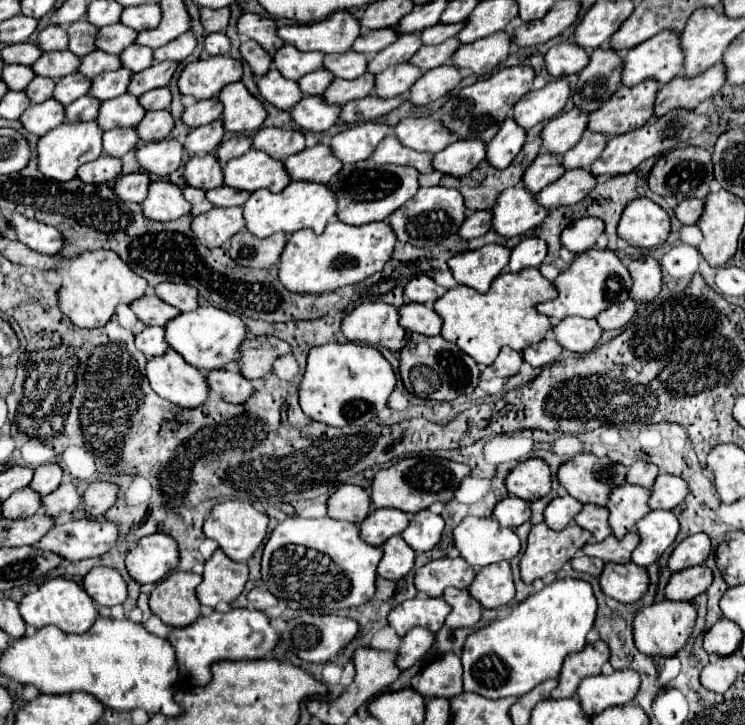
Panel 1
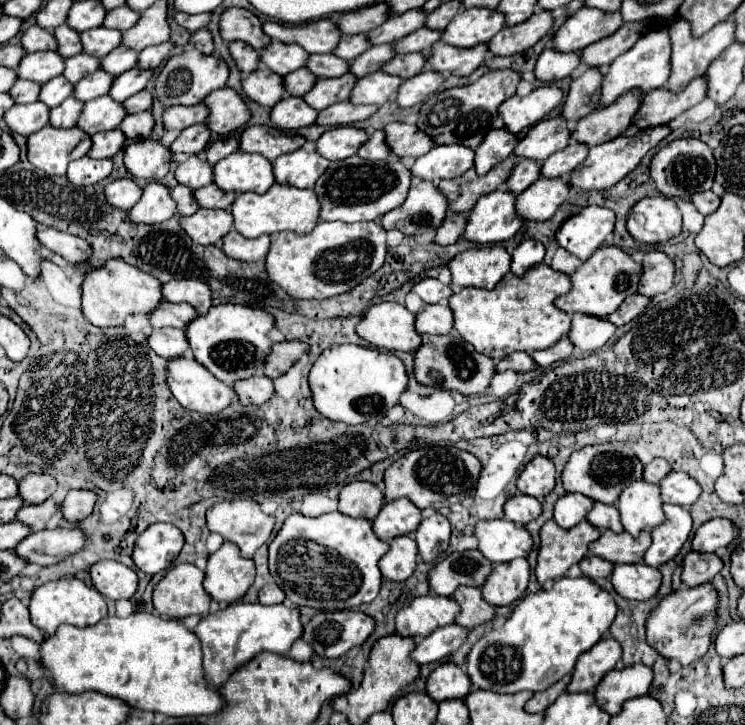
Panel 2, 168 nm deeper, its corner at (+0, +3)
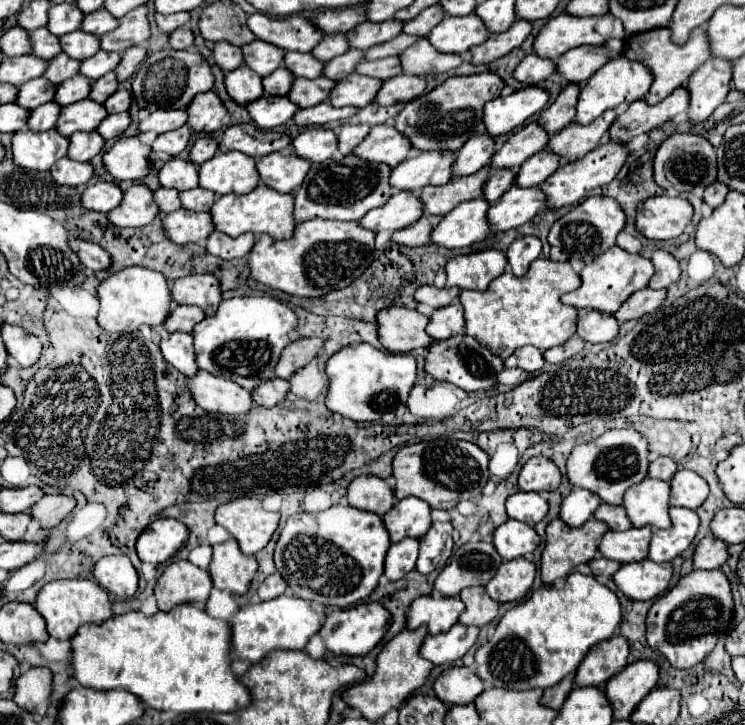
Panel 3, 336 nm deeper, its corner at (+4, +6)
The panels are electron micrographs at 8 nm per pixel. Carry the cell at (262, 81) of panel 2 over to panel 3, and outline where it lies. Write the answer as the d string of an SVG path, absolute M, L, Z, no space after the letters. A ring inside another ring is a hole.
M245 65L225 75L225 89L237 105L247 105L249 101L255 101L257 97L263 95L261 77L257 77L257 73L253 73Z

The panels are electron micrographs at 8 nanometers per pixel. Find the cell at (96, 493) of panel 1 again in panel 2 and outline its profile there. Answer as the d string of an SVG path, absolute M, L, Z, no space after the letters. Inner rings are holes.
M69 490L67 498L61 504L61 512L71 524L79 524L87 516L91 516L97 498L99 496L93 490Z

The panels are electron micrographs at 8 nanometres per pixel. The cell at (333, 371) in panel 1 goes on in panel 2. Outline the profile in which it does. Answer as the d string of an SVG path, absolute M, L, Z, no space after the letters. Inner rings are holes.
M341 344L321 352L309 372L309 386L315 410L325 418L345 424L363 424L383 418L387 410L399 402L401 392L407 388L407 374L403 362L393 352Z

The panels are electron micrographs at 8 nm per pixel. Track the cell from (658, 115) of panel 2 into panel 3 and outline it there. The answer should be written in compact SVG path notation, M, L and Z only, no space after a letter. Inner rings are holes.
M675 89L665 101L657 105L647 105L645 101L635 101L631 103L609 127L609 137L617 143L627 143L635 135L647 133L665 121L673 119L677 113L687 111L689 107L689 93L687 89Z

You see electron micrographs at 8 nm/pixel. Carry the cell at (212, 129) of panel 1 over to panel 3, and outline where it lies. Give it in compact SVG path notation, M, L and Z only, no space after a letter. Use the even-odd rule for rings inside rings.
M183 125L177 131L167 131L165 135L159 135L151 149L155 153L163 153L163 155L175 157L175 155L179 155L187 147L189 137L191 137L191 129L187 125Z

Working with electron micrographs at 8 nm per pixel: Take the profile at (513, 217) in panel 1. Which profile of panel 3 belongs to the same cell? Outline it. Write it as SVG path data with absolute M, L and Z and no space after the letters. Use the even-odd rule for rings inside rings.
M473 199L457 205L443 215L439 225L431 233L431 243L447 249L463 249L483 241L489 235L487 223L489 203L485 199Z

